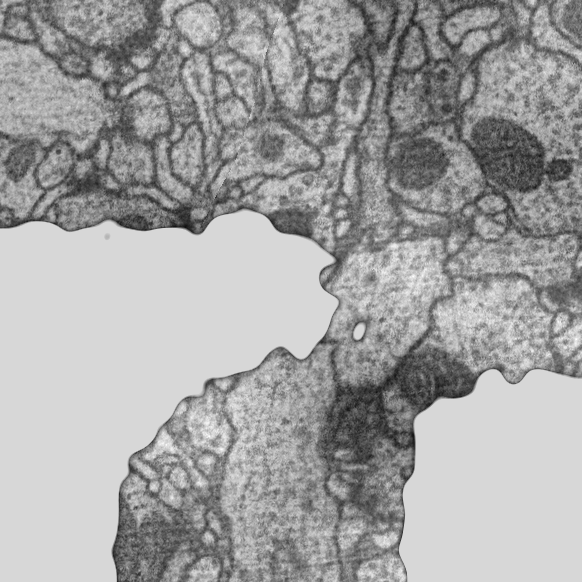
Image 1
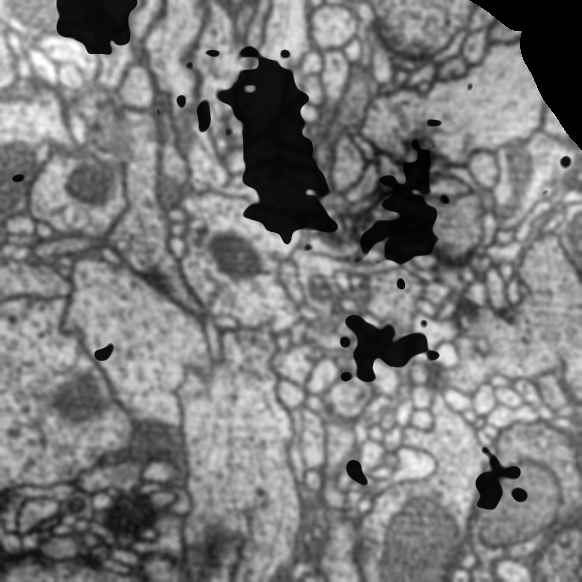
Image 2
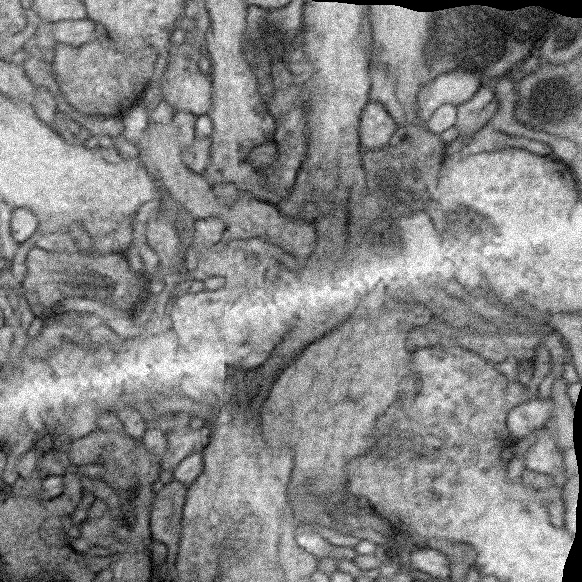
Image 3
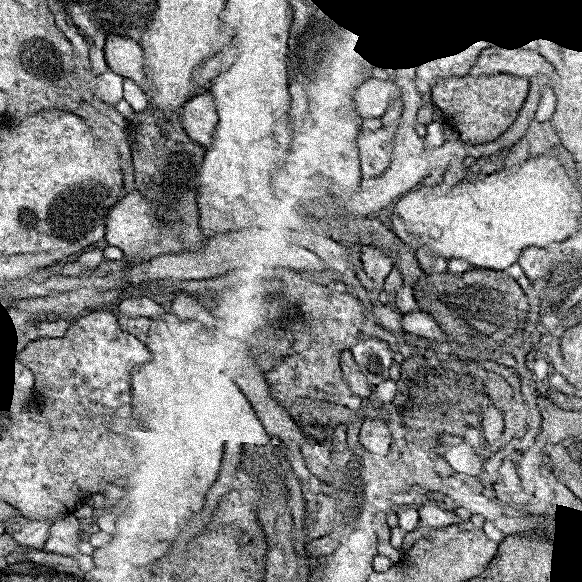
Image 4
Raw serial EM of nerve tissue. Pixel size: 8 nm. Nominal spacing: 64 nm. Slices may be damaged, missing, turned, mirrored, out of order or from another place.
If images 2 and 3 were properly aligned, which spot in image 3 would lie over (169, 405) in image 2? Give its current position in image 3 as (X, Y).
(307, 447)

